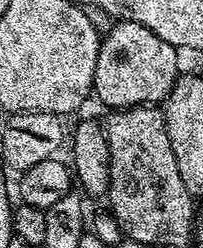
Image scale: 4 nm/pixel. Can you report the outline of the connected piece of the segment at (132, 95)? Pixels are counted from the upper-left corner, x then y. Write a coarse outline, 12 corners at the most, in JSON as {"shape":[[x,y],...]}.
{"shape":[[142,23],[100,39],[95,100],[163,103],[181,54]]}

